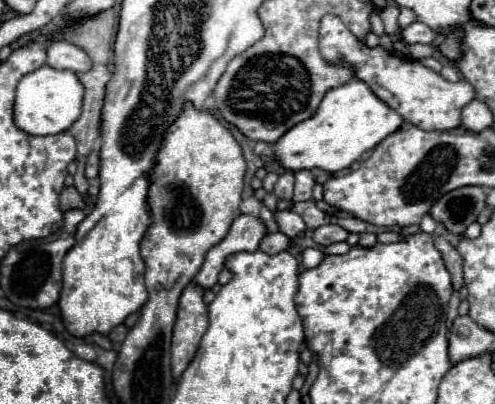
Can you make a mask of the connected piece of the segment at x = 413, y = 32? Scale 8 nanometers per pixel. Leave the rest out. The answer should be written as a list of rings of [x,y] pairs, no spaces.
[[[414,21],[412,25],[408,25],[408,27],[402,29],[402,43],[404,43],[404,45],[432,43],[434,37],[436,37],[436,33],[434,33],[428,25],[424,25],[424,23],[420,23],[420,21]]]

